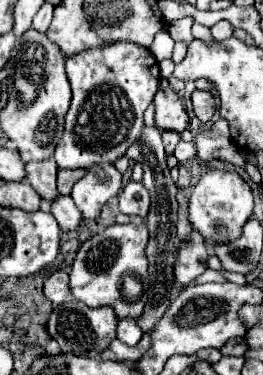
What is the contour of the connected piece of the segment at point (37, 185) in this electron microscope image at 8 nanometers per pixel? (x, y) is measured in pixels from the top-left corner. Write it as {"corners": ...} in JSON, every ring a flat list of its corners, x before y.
{"corners":[[54,158,26,164,26,180,38,192,38,196,48,202,56,200,56,196,58,196,56,172,58,172,58,166,56,166]]}

